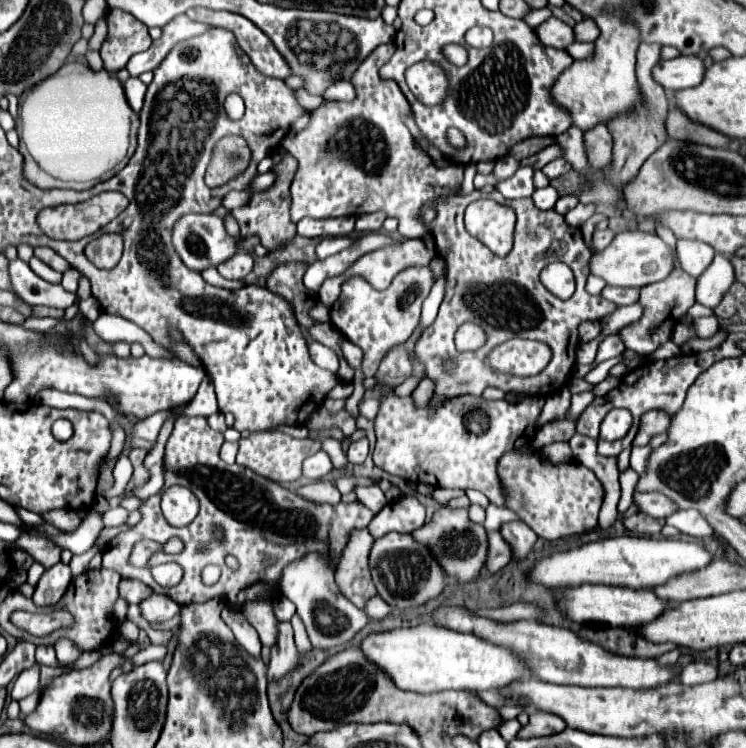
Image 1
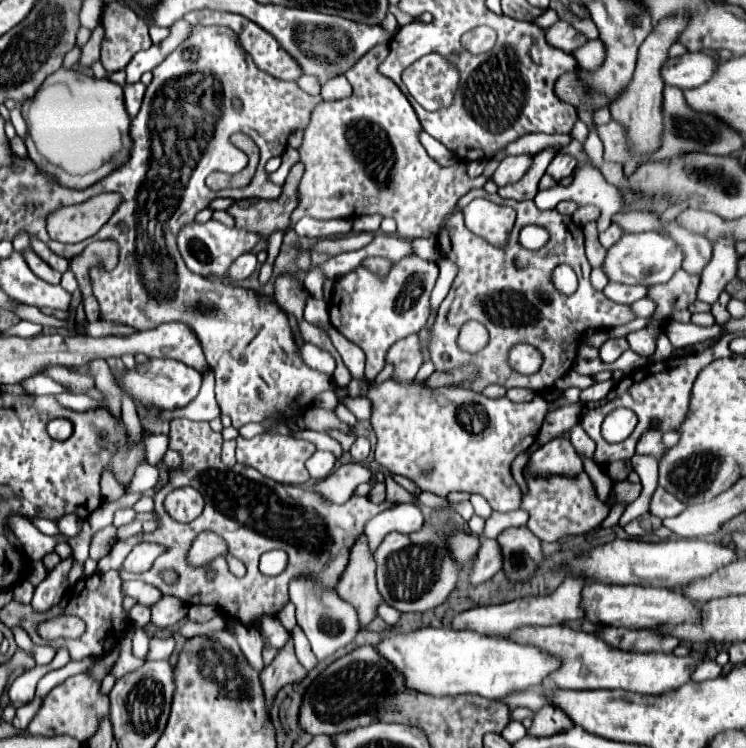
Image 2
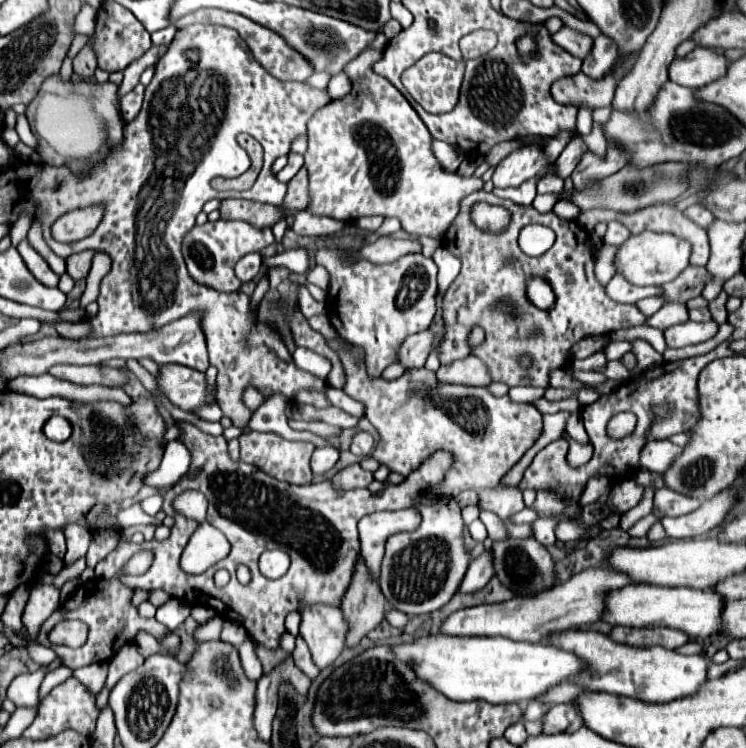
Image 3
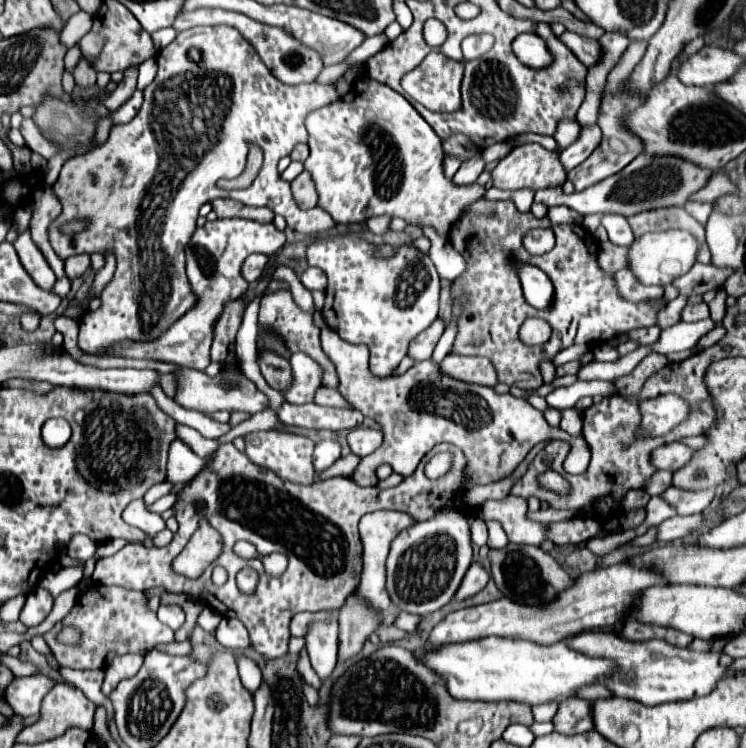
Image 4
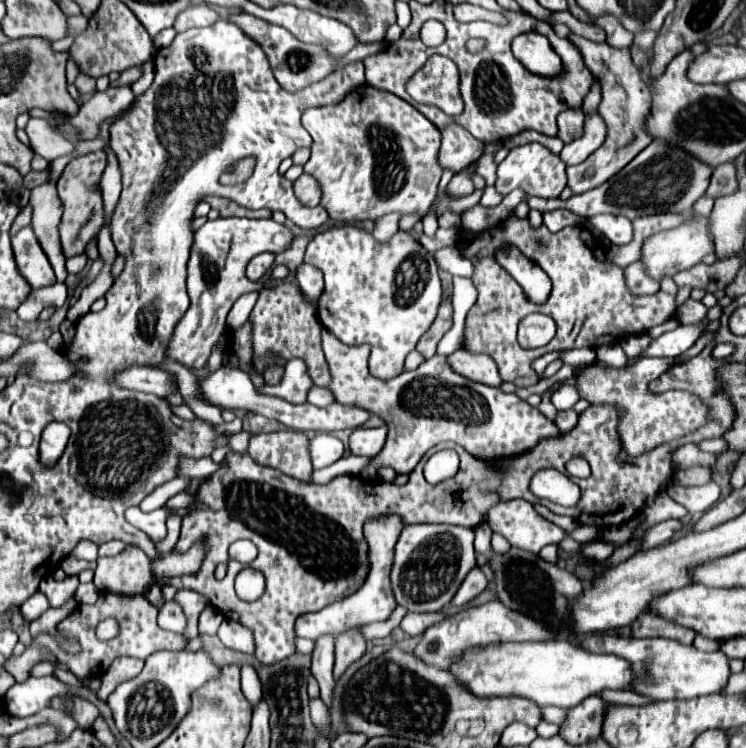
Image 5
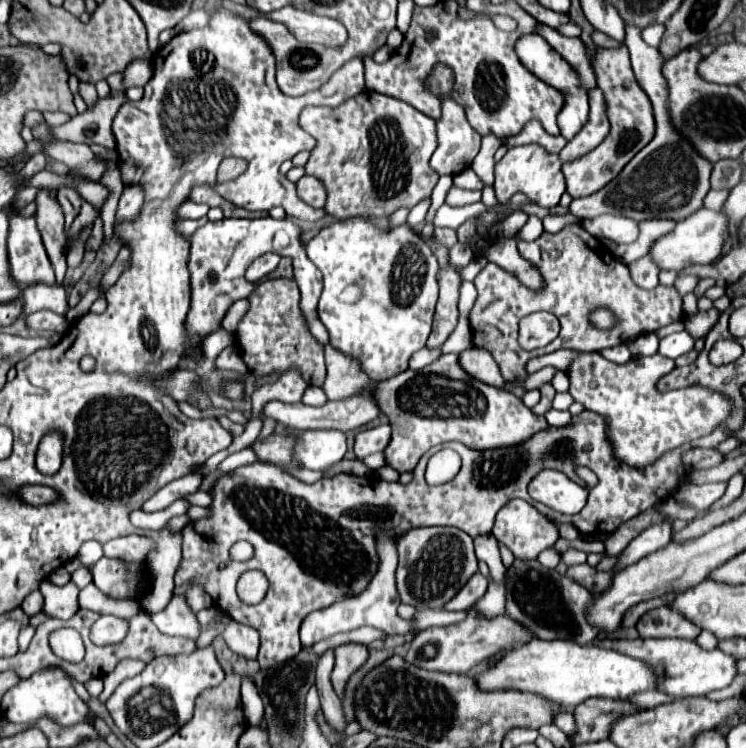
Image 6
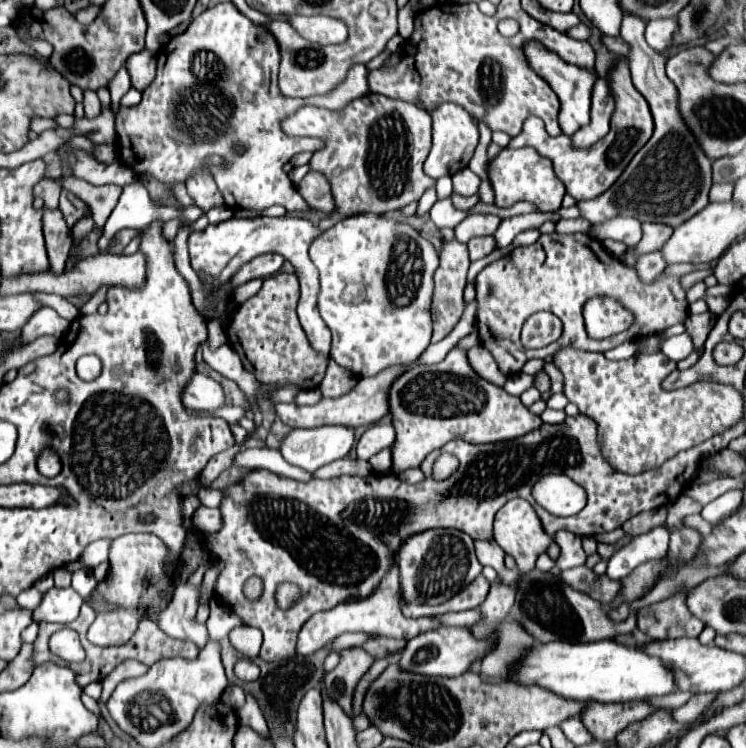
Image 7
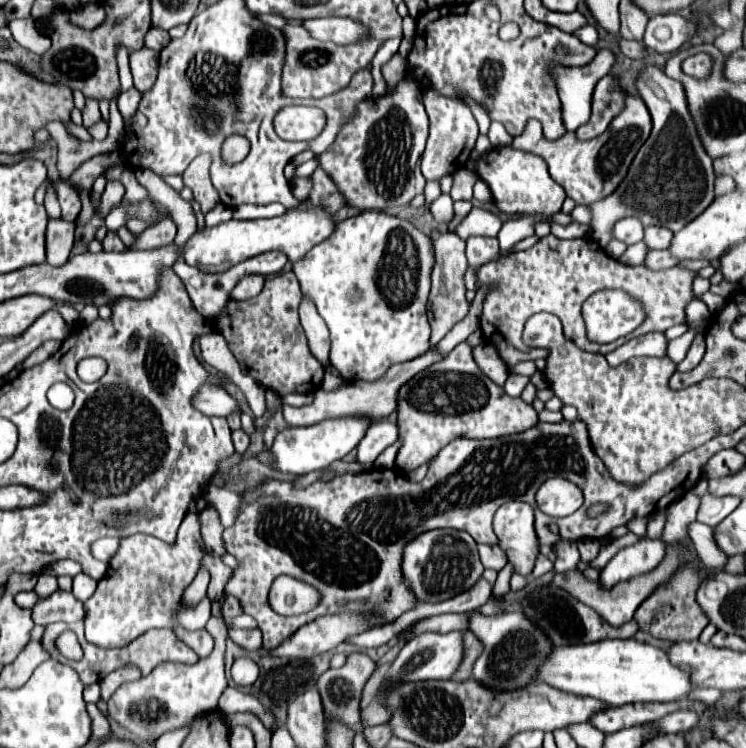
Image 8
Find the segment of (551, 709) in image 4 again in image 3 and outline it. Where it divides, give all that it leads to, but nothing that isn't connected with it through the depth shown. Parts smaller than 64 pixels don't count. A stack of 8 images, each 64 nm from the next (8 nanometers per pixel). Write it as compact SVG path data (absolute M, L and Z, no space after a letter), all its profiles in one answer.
M532 700L532 702L526 702L522 708L524 708L524 716L522 716L524 722L526 720L544 720L544 714L550 710L550 704Z

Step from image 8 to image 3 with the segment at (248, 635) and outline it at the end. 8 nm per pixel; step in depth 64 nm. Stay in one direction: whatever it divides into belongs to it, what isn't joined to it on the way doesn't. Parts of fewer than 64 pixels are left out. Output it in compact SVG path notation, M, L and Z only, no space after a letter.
M232 620L224 622L220 640L224 640L224 642L228 642L228 644L232 644L232 646L238 648L246 638L248 638L248 632L244 630L244 626L240 626L238 622L232 622Z

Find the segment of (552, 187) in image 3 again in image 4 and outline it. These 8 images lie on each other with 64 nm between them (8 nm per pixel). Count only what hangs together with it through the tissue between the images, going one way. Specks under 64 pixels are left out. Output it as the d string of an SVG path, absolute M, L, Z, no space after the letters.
M642 152L626 168L622 168L614 176L610 176L610 178L606 178L606 180L602 180L582 192L572 192L570 196L566 196L560 188L546 188L546 190L536 192L534 202L544 204L546 208L568 206L582 216L608 212L608 214L622 214L622 216L630 218L634 214L656 210L656 208L684 206L692 194L696 194L698 190L702 190L708 184L710 176L712 176L710 170L704 170L684 158L652 156L648 152Z

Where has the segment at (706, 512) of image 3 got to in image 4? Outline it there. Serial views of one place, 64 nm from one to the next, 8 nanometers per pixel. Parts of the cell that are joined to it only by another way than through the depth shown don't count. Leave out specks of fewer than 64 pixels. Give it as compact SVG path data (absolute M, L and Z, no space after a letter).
M694 514L694 516L674 516L664 520L658 530L656 530L656 540L658 542L672 542L684 536L690 536L690 532L694 532L696 528L702 526L702 516Z

